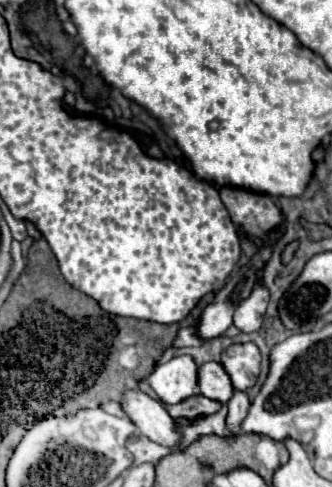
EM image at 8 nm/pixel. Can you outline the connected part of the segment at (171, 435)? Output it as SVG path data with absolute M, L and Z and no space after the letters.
M132 388L124 392L120 406L126 412L126 416L136 424L142 436L168 448L174 448L180 442L180 432L178 428L174 428L170 414L158 400L150 398L142 390Z

